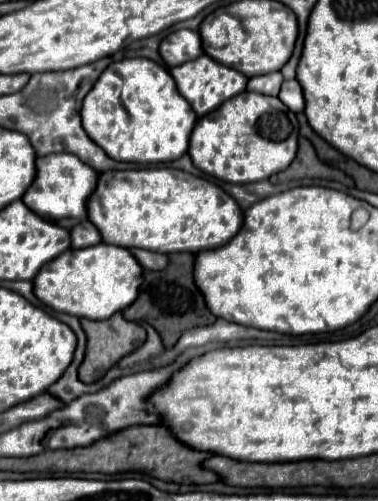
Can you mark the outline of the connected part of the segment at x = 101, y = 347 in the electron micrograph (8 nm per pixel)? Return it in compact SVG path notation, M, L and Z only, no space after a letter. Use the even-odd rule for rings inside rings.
M116 313L116 315L112 315L112 319L106 319L106 321L82 319L82 329L86 331L86 337L88 337L86 357L84 357L84 363L80 365L80 371L78 371L80 379L84 383L94 383L94 381L102 379L110 367L114 367L122 357L130 355L146 341L146 331L138 323L126 321L122 317L122 313Z

